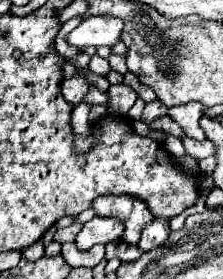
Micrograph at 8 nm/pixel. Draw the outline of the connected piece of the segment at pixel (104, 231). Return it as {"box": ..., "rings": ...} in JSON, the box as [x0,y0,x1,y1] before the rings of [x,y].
{"box":[75,217,125,249],"rings":[[[93,217],[91,221],[87,221],[81,229],[81,233],[77,235],[75,243],[79,249],[91,249],[97,243],[111,243],[111,239],[121,239],[125,225],[119,219],[111,219],[111,217]]]}

